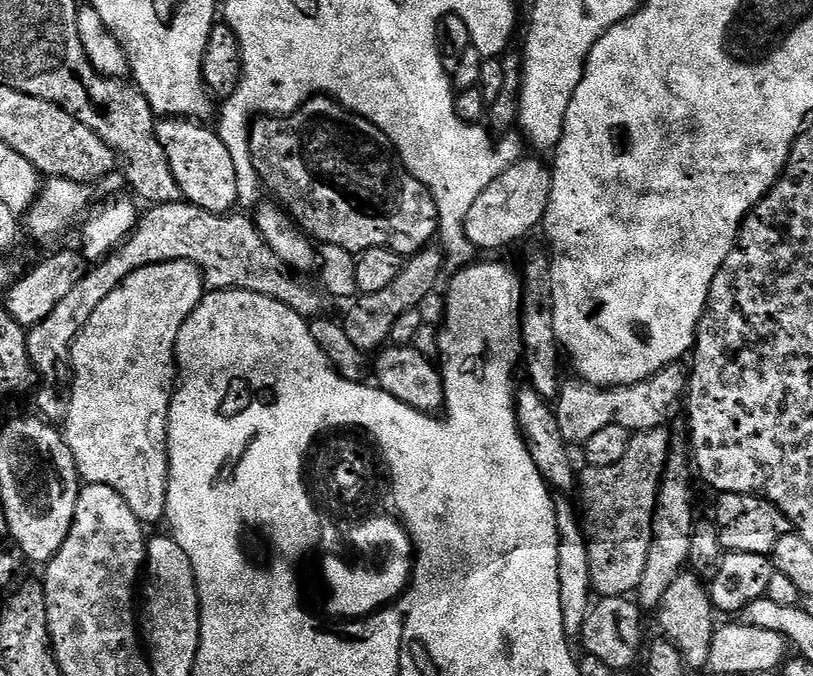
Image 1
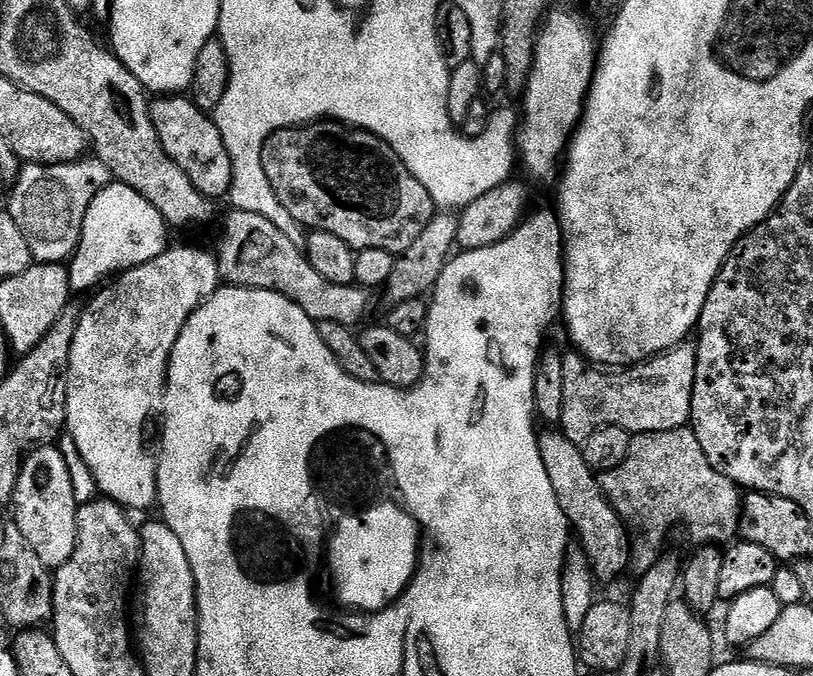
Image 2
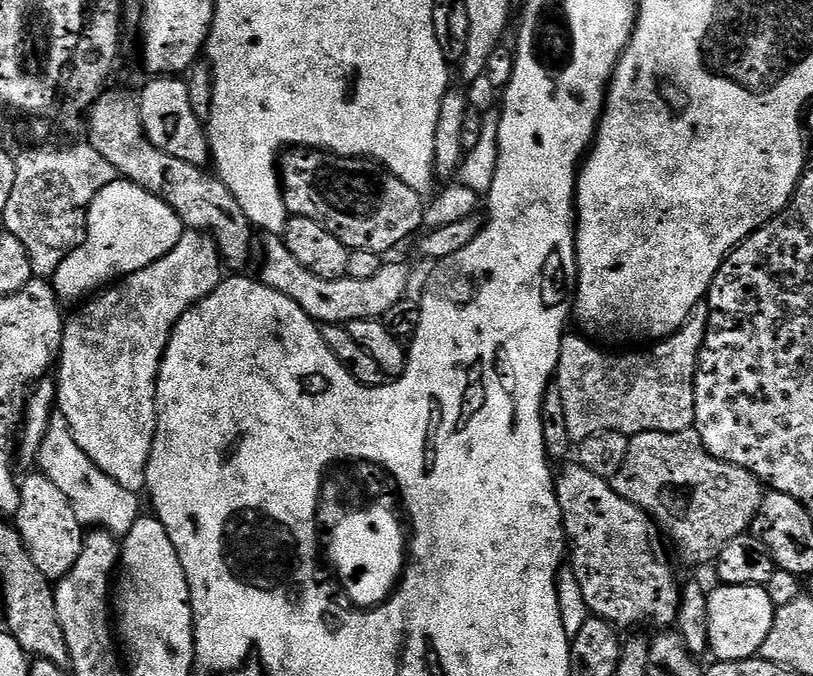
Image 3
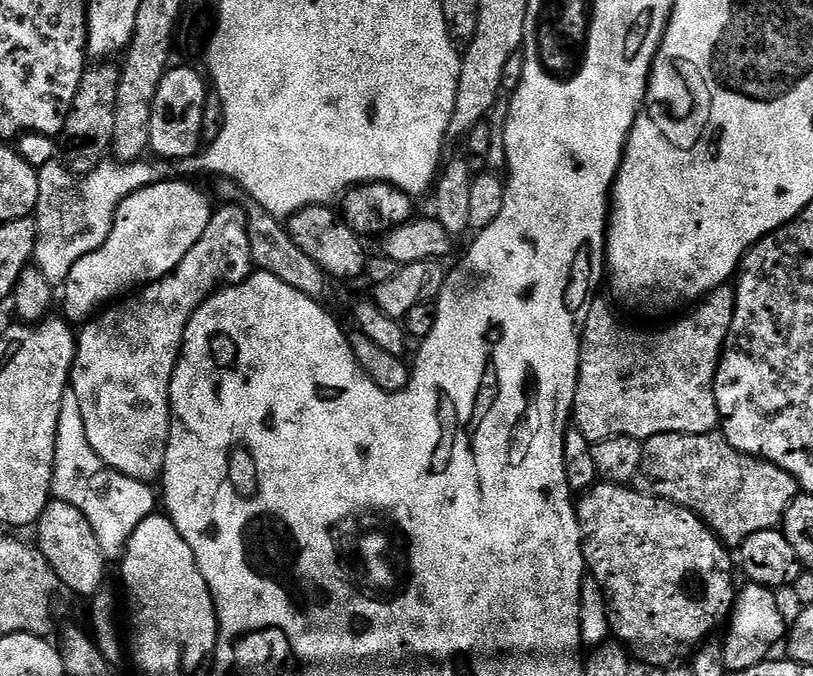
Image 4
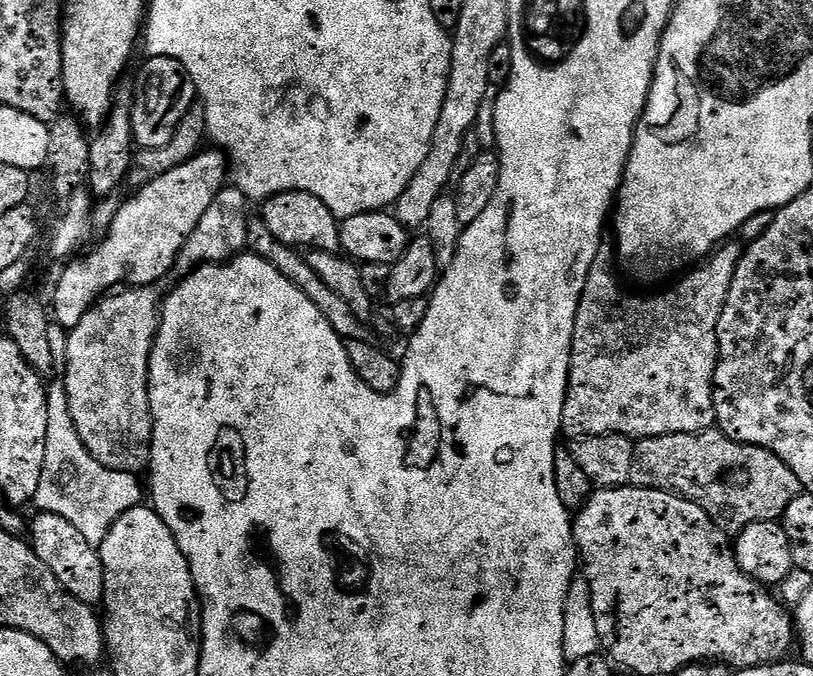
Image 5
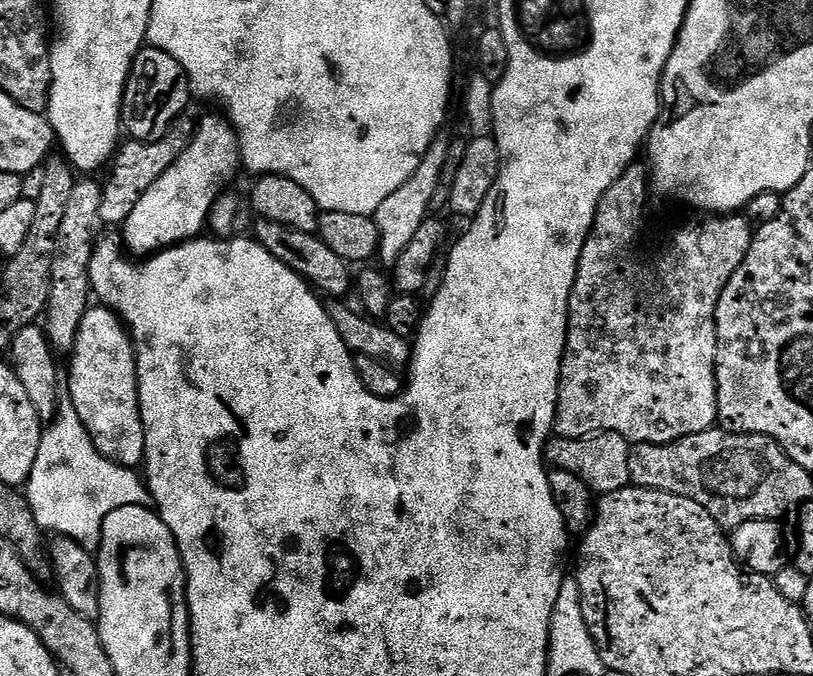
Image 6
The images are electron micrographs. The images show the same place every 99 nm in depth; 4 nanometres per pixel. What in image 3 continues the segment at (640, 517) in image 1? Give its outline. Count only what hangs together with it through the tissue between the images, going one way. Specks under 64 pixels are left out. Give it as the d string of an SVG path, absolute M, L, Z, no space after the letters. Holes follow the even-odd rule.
M695 427L681 432L638 433L631 437L626 462L622 462L618 474L610 477L610 483L619 496L648 513L659 531L674 544L679 556L696 566L715 563L727 542L751 529L762 499L760 481L746 470L710 455L706 446L702 446L702 438Z

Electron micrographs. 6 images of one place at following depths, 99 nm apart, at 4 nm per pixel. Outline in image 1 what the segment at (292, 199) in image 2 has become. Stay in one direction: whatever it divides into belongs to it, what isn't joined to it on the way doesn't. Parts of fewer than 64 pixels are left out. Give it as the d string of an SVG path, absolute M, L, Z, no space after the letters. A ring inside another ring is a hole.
M314 96L307 100L298 111L289 116L261 116L252 121L248 137L250 138L252 161L256 167L256 173L260 175L261 185L267 191L269 188L277 196L275 199L283 205L288 215L300 225L301 232L307 234L313 241L319 242L321 245L340 246L353 254L368 252L372 248L389 248L391 252L395 252L401 258L411 258L416 253L428 248L437 239L440 230L438 206L434 202L431 192L428 191L428 187L422 182L418 182L418 178L414 178L414 174L410 174L406 170L406 166L400 161L399 154L396 153L396 147L392 145L390 138L386 138L386 134L382 134L382 130L378 126L374 126L374 122L354 114L348 108L343 108L332 97Z

